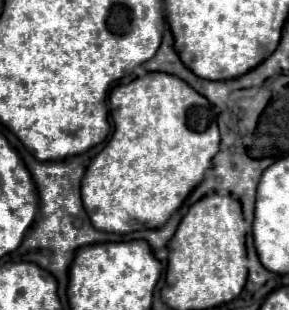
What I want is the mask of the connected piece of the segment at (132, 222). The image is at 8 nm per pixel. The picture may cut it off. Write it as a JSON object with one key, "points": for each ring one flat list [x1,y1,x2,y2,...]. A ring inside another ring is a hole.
{"points":[[149,72,129,84,119,84,111,90,111,96,109,96,109,106,111,106,111,118,113,118,113,136,111,140,107,142,107,146,103,148,103,152,99,152,93,162,89,164,85,176,83,176,83,182,81,182,81,198,83,198,83,206,91,218,91,224,97,228,97,230,103,230,103,232,113,232,113,234,129,234,129,232,135,232,135,230,141,230,141,228,159,228,163,226,169,216,183,204,183,200,193,192,193,188,203,180,205,176,205,170,211,166,211,160,213,156,217,154,219,150,219,128,217,128,217,120,211,112,211,102,201,96,199,92,195,92,191,86,187,86,187,82,183,82,181,78,177,76,171,76,171,74,165,74,165,72]]}

